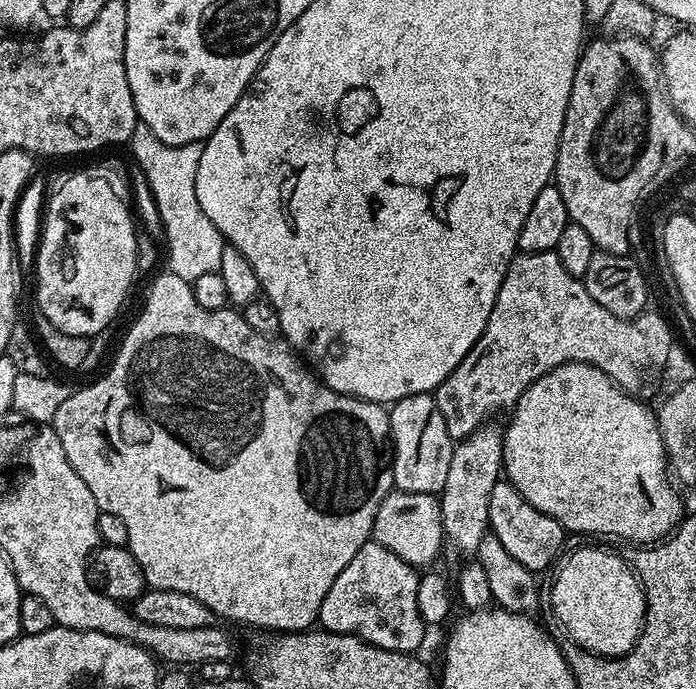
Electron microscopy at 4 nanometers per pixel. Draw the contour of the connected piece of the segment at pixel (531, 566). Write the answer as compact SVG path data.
M504 478L496 483L490 494L488 527L491 535L502 542L502 547L533 574L540 574L543 568L551 569L557 563L561 555L560 547L564 544L564 536L566 537L566 530L558 521L542 514L542 510L526 504L514 485Z

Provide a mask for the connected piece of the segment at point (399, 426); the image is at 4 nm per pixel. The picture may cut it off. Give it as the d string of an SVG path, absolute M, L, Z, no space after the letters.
M423 392L397 400L391 405L388 421L392 427L392 482L401 492L430 492L439 494L444 489L446 474L450 470L450 458L454 441L446 430L446 418L438 410L435 395Z

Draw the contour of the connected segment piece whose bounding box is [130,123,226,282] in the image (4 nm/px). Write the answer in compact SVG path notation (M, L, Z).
M137 123L130 141L130 149L135 167L146 174L158 214L164 223L163 239L168 240L167 267L177 276L189 282L202 274L220 271L222 250L226 241L214 222L202 214L198 206L198 194L194 190L194 178L198 174L198 162L202 158L203 143L187 144L181 148L171 148L166 142L154 138L145 124Z

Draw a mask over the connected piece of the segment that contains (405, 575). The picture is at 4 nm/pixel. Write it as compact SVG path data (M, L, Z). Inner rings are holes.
M369 542L354 554L350 566L334 578L318 624L323 631L341 632L347 636L359 636L367 644L373 644L395 652L419 653L424 640L426 625L418 614L418 582L421 573L413 565L402 562L398 554L390 554L386 546Z

